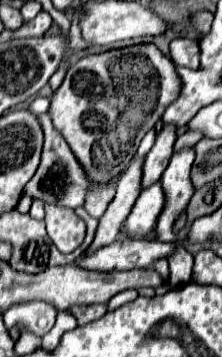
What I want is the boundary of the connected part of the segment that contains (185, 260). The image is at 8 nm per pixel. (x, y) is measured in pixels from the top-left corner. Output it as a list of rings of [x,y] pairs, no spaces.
[[[180,244],[176,250],[168,257],[169,281],[172,288],[178,288],[189,283],[192,276],[194,257],[186,252]]]

